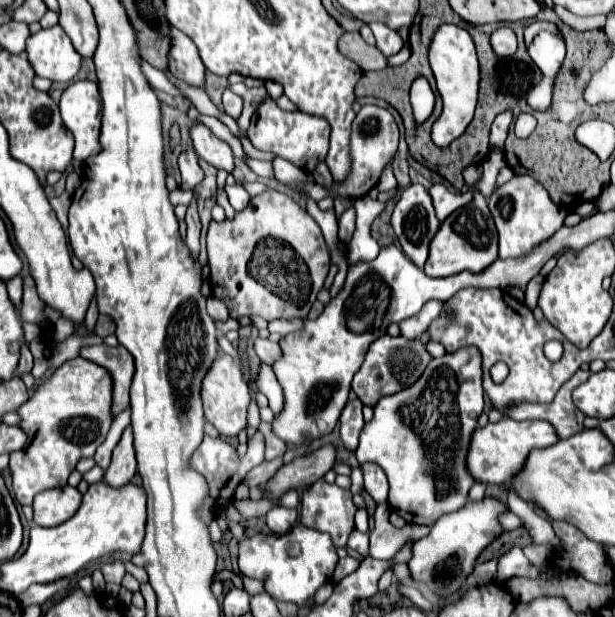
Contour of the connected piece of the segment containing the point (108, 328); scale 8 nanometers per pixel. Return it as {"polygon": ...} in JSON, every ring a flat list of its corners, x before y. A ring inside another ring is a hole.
{"polygon":[[100,314,100,316,98,316,98,322,96,322,96,328,94,328,94,334,100,336,100,338,106,338,106,336,110,336,110,334,114,334,114,332,116,332,114,320,112,320,110,316]]}

